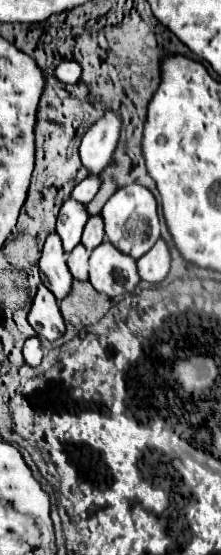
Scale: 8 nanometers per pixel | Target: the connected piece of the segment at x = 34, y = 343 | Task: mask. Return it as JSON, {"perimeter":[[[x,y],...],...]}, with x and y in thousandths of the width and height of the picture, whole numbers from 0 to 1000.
{"perimeter":[[[136,609],[118,613],[109,627],[100,627],[100,641],[109,641],[109,656],[118,659],[172,659],[190,649],[190,623],[172,609]]]}

